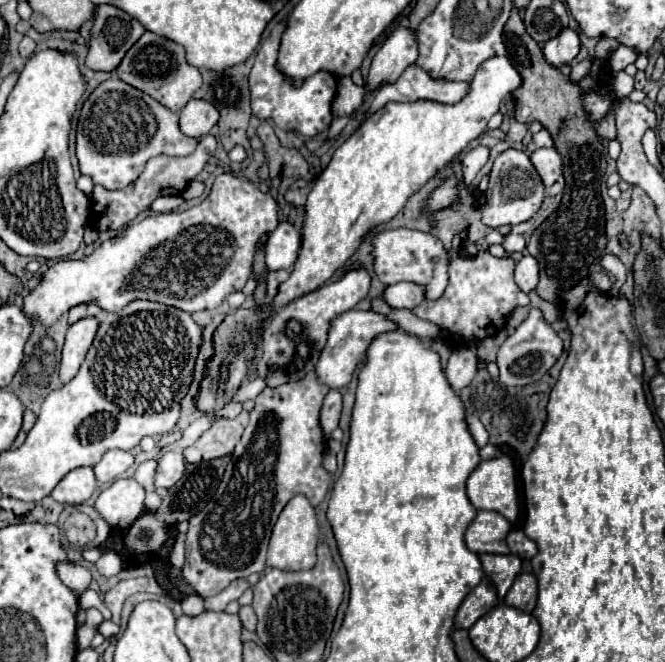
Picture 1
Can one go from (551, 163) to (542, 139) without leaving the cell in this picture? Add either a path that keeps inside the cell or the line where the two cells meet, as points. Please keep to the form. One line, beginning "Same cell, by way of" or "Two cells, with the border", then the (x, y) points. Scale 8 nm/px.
Two cells, with the border (529, 154), (533, 153), (533, 151), (536, 151), (537, 149), (554, 148)

